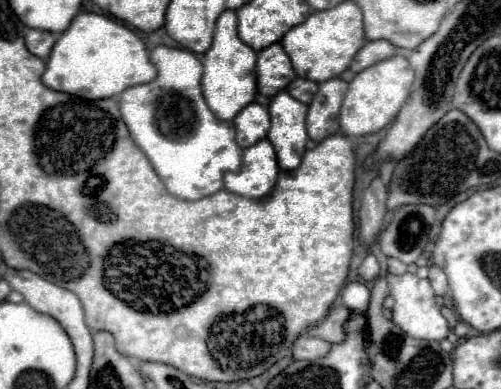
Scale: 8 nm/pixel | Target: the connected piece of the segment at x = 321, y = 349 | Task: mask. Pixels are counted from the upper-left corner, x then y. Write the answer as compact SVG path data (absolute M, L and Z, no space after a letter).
M300 334L296 342L292 344L292 356L294 360L316 360L328 354L332 344L328 344L322 338L312 338L308 334Z

